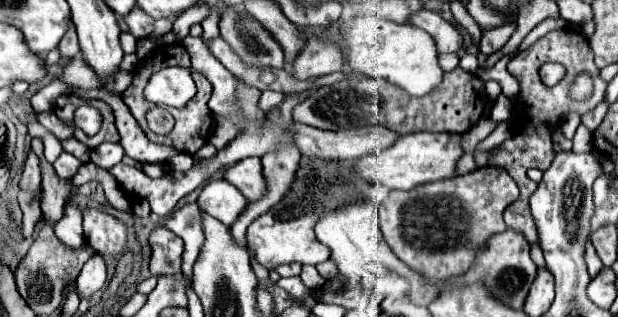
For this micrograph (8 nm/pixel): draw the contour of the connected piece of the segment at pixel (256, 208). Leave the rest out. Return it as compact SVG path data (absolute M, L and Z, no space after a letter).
M288 143L288 147L282 147L280 151L272 151L262 157L264 177L268 181L268 193L260 203L250 203L250 209L230 227L230 235L232 239L236 239L236 243L246 247L248 225L284 197L284 193L292 185L294 173L298 169L298 161L300 161L300 151L296 151L292 143Z

